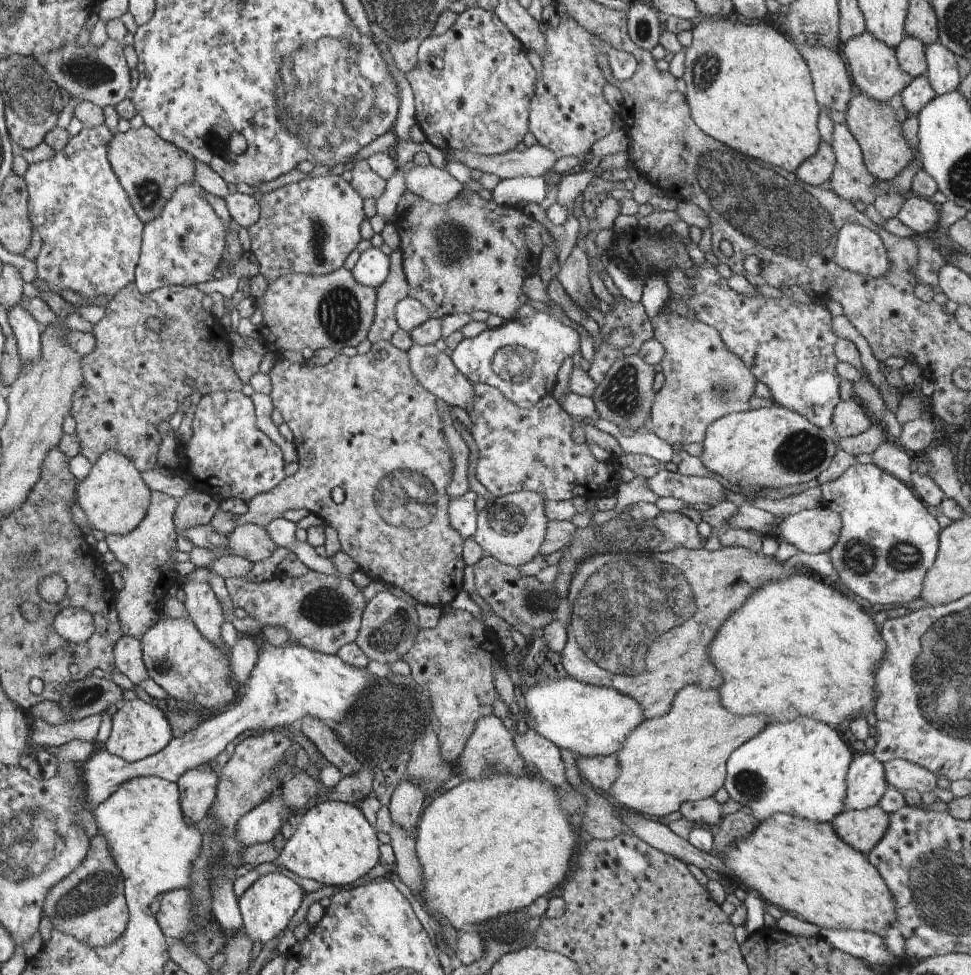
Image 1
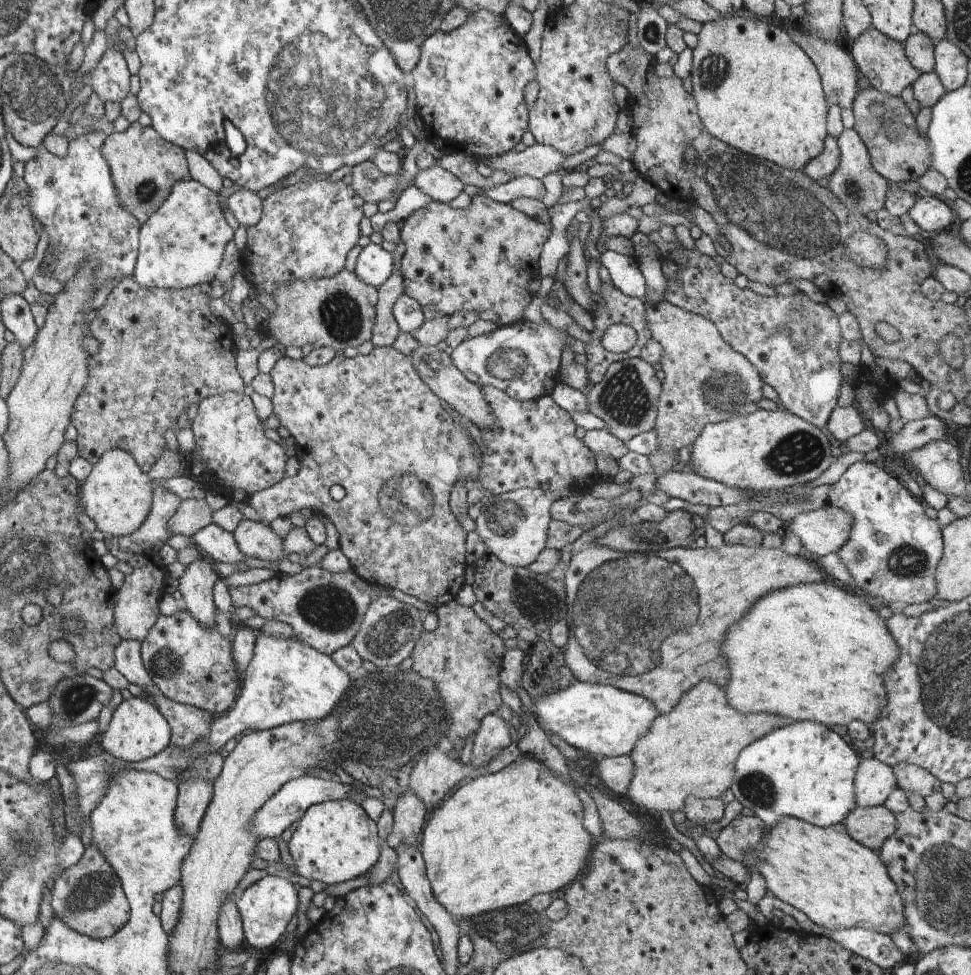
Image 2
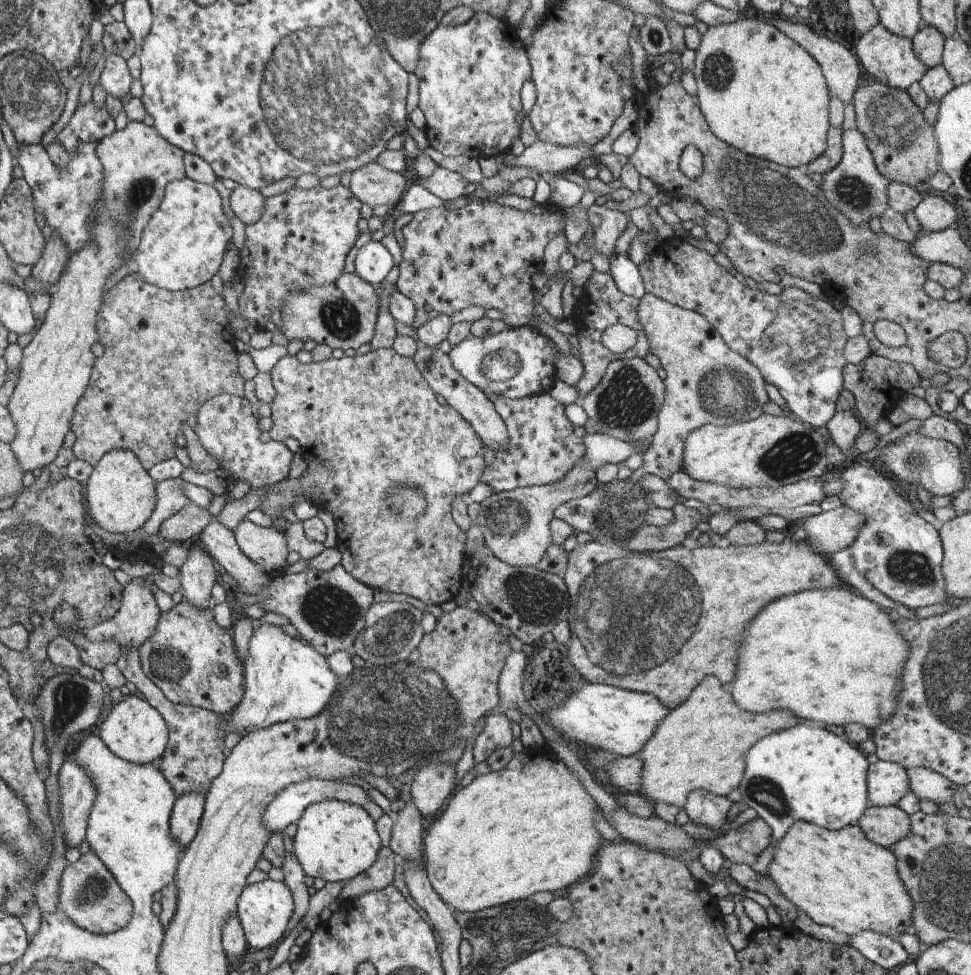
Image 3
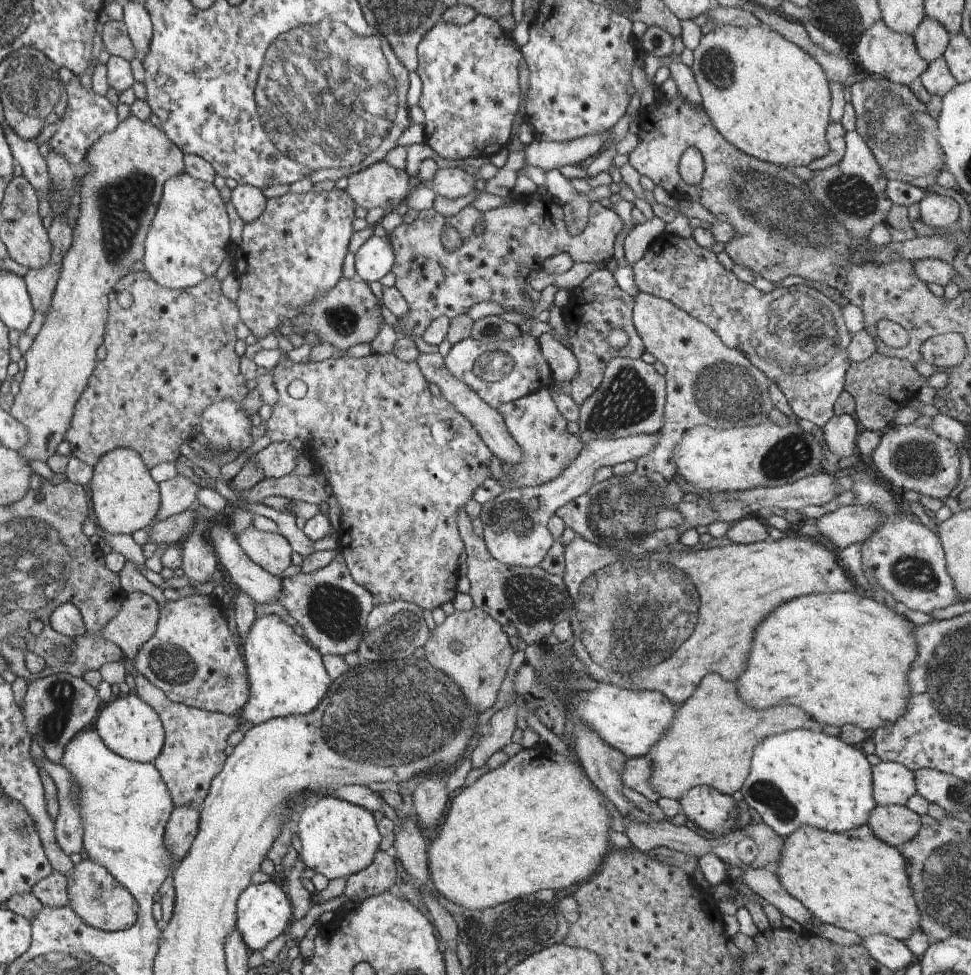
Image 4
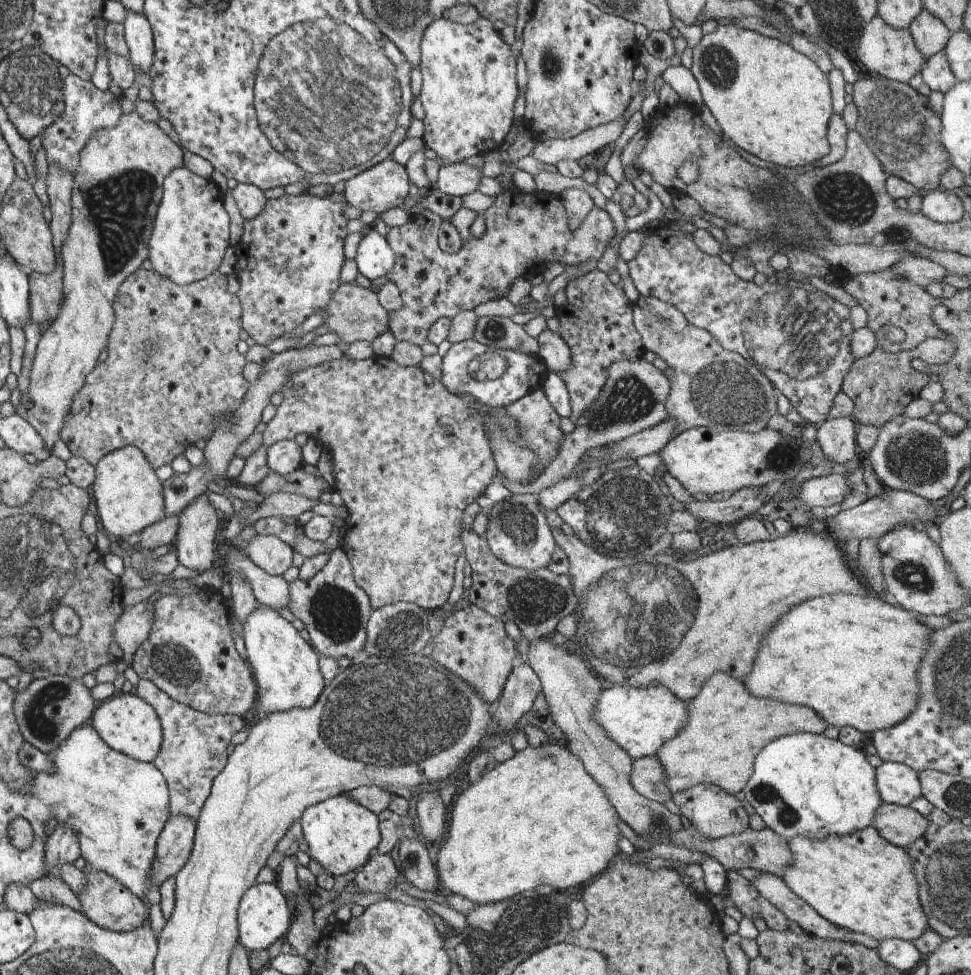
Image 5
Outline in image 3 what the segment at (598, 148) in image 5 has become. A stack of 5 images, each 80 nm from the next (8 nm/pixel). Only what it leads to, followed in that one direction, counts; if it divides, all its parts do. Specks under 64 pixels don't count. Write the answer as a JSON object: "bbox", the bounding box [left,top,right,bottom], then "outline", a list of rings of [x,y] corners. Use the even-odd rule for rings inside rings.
{"bbox":[505,138,593,176],"outline":[[[536,138],[534,143],[526,147],[519,156],[507,153],[505,166],[525,166],[536,169],[541,176],[545,172],[562,173],[590,157],[593,145],[578,143],[560,146],[547,143]]]}

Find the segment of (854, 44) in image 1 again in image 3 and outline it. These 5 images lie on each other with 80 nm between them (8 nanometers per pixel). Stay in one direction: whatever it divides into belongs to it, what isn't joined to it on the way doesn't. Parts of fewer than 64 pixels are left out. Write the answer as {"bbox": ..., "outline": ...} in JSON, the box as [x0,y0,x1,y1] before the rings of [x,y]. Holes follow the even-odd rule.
{"bbox":[856,24,929,90],"outline":[[[880,24],[874,25],[874,28],[860,37],[856,44],[856,56],[864,72],[868,72],[870,76],[874,76],[889,87],[904,90],[910,88],[915,82],[919,82],[929,69],[927,64],[916,56],[911,39],[892,34]]]}

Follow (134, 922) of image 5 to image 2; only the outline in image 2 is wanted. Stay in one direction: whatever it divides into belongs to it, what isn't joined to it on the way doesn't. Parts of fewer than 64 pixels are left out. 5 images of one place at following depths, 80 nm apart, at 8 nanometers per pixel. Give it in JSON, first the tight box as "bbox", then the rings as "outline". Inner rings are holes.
{"bbox":[50,842,130,940],"outline":[[[94,842],[73,867],[62,872],[53,882],[50,894],[53,916],[82,936],[102,940],[117,934],[129,923],[130,905],[121,886],[121,878],[114,872],[101,849]]]}

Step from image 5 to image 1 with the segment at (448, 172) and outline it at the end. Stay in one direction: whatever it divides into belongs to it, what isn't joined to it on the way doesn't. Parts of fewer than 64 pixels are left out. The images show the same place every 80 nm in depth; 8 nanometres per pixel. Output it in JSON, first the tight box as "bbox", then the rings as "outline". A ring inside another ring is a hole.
{"bbox":[404,163,464,205],"outline":[[[413,163],[412,168],[404,174],[406,174],[404,176],[406,190],[410,190],[418,198],[434,205],[451,202],[464,189],[463,184],[458,182],[447,170],[442,170],[432,164],[419,166]]]}

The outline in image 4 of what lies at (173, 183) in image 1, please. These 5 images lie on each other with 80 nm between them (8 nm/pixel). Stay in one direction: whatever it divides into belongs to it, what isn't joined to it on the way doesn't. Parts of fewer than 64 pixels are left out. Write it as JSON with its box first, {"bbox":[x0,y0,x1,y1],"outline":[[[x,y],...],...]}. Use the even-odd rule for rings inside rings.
{"bbox":[9,115,185,464],"outline":[[[132,115],[119,123],[114,132],[102,136],[89,149],[85,160],[90,164],[90,172],[82,177],[82,206],[76,228],[73,228],[73,244],[63,260],[60,282],[50,310],[45,315],[44,326],[24,355],[26,367],[19,381],[20,390],[9,412],[30,432],[28,444],[19,451],[28,464],[34,460],[51,463],[52,454],[72,426],[70,418],[76,411],[77,401],[97,369],[98,348],[104,343],[106,320],[109,320],[110,292],[113,292],[118,280],[131,272],[132,264],[142,261],[142,256],[145,256],[145,237],[162,198],[164,184],[166,180],[180,176],[185,164],[182,162],[182,149],[162,130]]]}

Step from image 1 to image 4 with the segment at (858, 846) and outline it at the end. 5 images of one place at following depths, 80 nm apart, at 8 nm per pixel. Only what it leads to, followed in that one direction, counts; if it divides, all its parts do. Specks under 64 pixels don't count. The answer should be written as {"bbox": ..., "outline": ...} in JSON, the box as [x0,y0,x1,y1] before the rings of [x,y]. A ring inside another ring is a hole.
{"bbox":[866,805,920,852],"outline":[[[877,805],[866,825],[880,842],[901,852],[904,844],[920,832],[920,815],[905,805]]]}

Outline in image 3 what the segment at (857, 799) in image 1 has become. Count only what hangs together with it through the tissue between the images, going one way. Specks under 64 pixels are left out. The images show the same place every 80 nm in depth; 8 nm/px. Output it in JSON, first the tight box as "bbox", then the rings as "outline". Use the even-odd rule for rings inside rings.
{"bbox":[867,760,910,806],"outline":[[[880,760],[869,765],[867,795],[870,806],[896,805],[901,797],[910,792],[909,776],[903,766]]]}

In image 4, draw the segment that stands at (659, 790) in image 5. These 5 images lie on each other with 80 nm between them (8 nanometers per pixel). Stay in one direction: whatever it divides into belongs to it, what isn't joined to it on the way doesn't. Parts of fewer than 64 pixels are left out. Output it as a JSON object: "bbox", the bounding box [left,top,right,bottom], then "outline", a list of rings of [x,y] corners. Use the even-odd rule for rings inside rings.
{"bbox":[622,755,660,803],"outline":[[[648,755],[637,758],[631,757],[624,764],[622,784],[624,784],[626,790],[630,788],[652,803],[655,803],[655,801],[660,799],[660,796],[650,786],[650,772],[652,772],[652,762],[650,762]]]}

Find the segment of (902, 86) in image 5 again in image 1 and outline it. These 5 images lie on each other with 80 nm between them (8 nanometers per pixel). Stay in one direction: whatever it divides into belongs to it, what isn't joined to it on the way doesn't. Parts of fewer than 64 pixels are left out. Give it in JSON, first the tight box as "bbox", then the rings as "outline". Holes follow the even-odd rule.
{"bbox":[845,94,920,181],"outline":[[[856,94],[848,102],[845,120],[850,134],[860,144],[866,172],[870,172],[870,176],[874,176],[876,180],[890,181],[896,178],[912,160],[920,161],[919,154],[906,142],[900,128],[901,122],[896,120],[894,110],[890,108],[888,101],[876,102],[866,94]]]}

